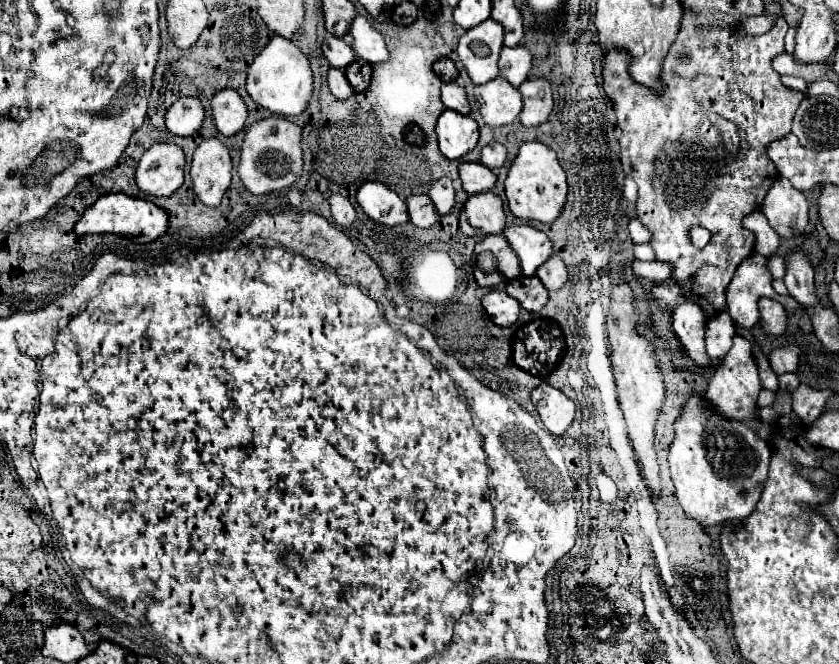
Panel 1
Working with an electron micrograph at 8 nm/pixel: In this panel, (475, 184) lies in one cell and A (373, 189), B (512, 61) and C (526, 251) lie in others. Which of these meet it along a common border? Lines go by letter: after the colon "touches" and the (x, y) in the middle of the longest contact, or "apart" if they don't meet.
A: apart
B: apart
C: apart

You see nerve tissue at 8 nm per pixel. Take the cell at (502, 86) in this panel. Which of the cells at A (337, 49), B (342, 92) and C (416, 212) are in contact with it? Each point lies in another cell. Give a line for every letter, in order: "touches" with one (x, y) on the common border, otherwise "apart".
A: apart
B: apart
C: apart

